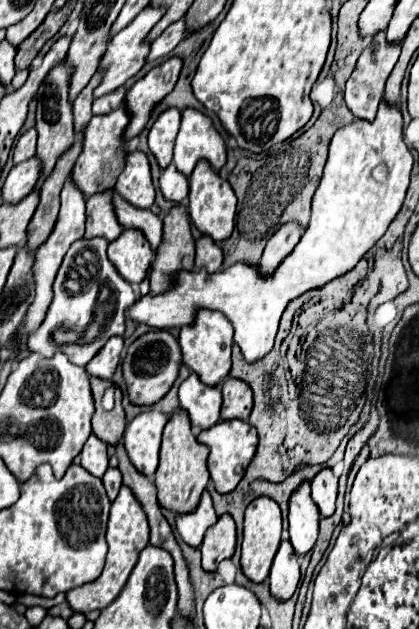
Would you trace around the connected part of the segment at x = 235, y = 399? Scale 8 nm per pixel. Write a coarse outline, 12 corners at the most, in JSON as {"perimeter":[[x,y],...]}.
{"perimeter":[[230,377],[222,385],[222,419],[248,419],[252,389]]}

